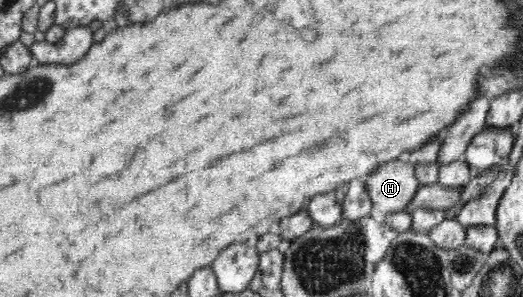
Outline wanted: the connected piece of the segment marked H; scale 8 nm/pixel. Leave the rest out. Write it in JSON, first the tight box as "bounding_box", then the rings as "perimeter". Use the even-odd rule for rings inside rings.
{"bounding_box":[363,158,421,214],"perimeter":[[[406,158],[393,160],[363,180],[372,208],[383,214],[404,210],[421,186],[414,174],[414,165]]]}

